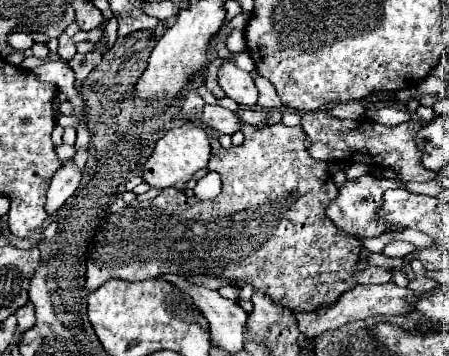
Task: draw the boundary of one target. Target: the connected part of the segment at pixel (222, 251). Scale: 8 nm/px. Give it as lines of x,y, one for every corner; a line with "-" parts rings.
242,124
241,128
245,140
242,146
230,146
228,150
220,148
218,152
212,150
210,160
207,166
209,171
218,172
222,176
222,190
216,198
212,200
198,200
198,198
188,198
184,196
184,192
174,190
174,188
164,188
154,200
148,202
138,202
134,206
126,206
124,200
114,200
108,208
108,212
104,214
90,250
88,250
88,258
86,258
86,288
88,290
96,290
100,288
104,282
112,280
112,278
122,278
122,280
148,280
148,278
158,278
162,274
178,274
178,276
196,276
196,274
204,274
204,276
218,276
218,278
228,278
232,282
236,282
236,286
244,286
248,282
252,282
254,290
262,290
268,296
274,298
274,302
288,306
292,312
314,312
320,306
328,306
332,302
336,302
336,298
340,298
340,294
344,294
346,290
354,288
356,284
386,284
392,282
392,272
386,268
374,268
368,266
364,272
356,272
356,264
358,264
358,256
360,256
360,242
350,238
348,234
344,234
342,230
338,230
332,220
326,216
326,206
328,202
332,202
332,198
336,198
338,188
334,186
332,176
326,170
326,164
320,160
314,160
308,154
308,138
304,138
304,130
302,126
294,126
288,128
284,124
274,124
274,126
264,126
264,128
256,128
249,124

